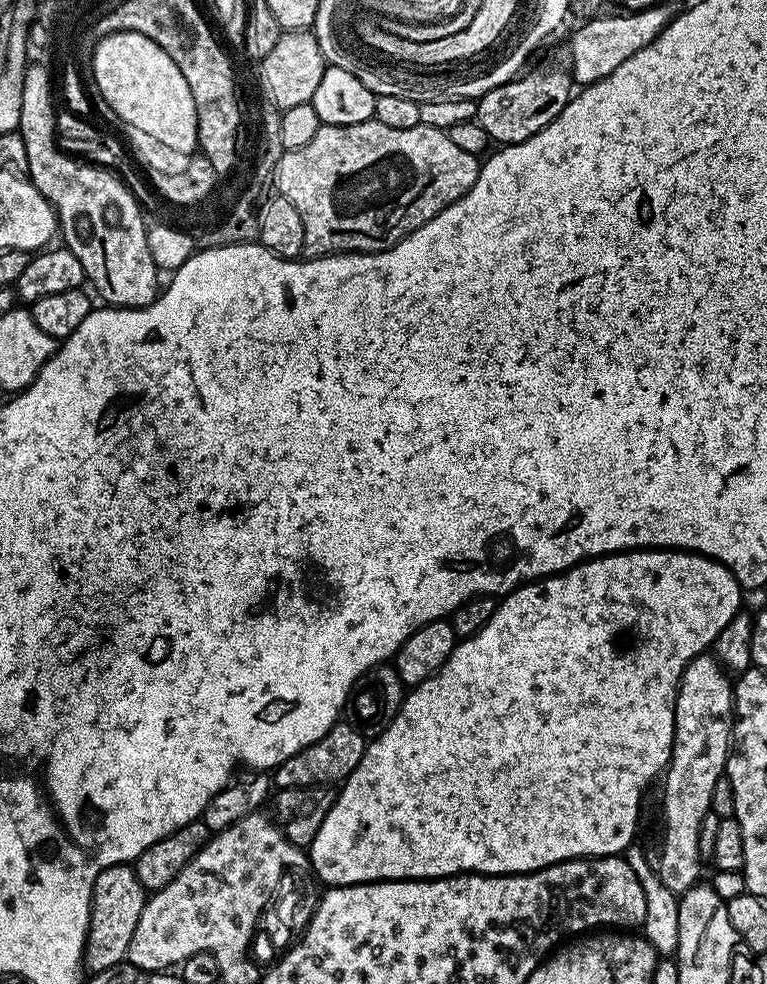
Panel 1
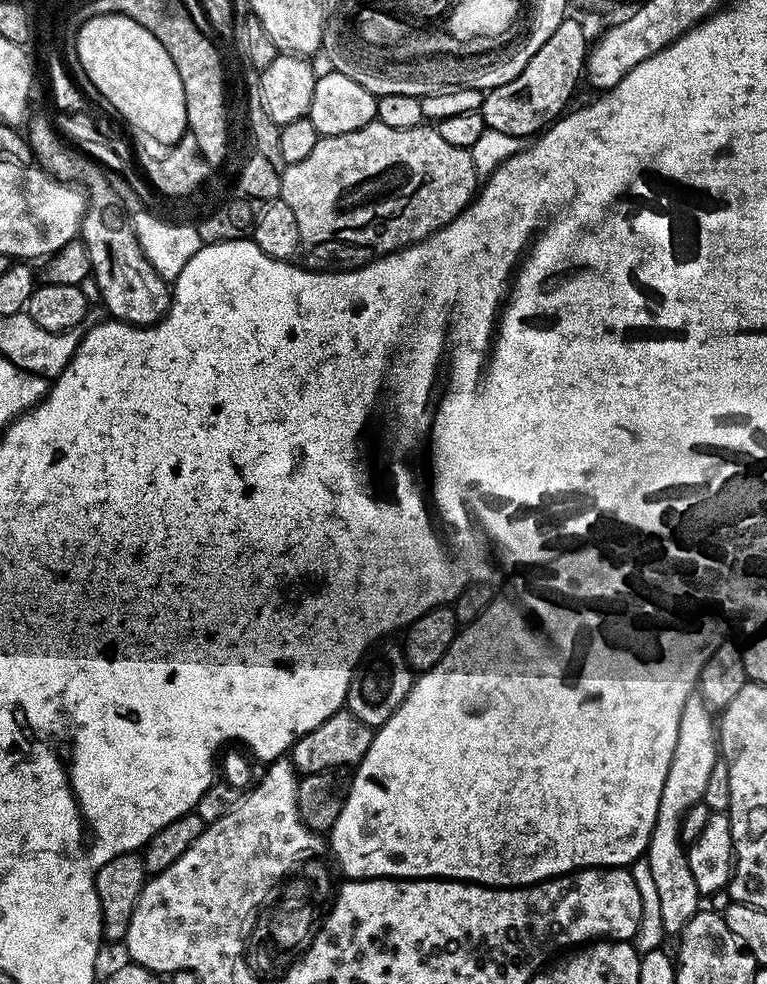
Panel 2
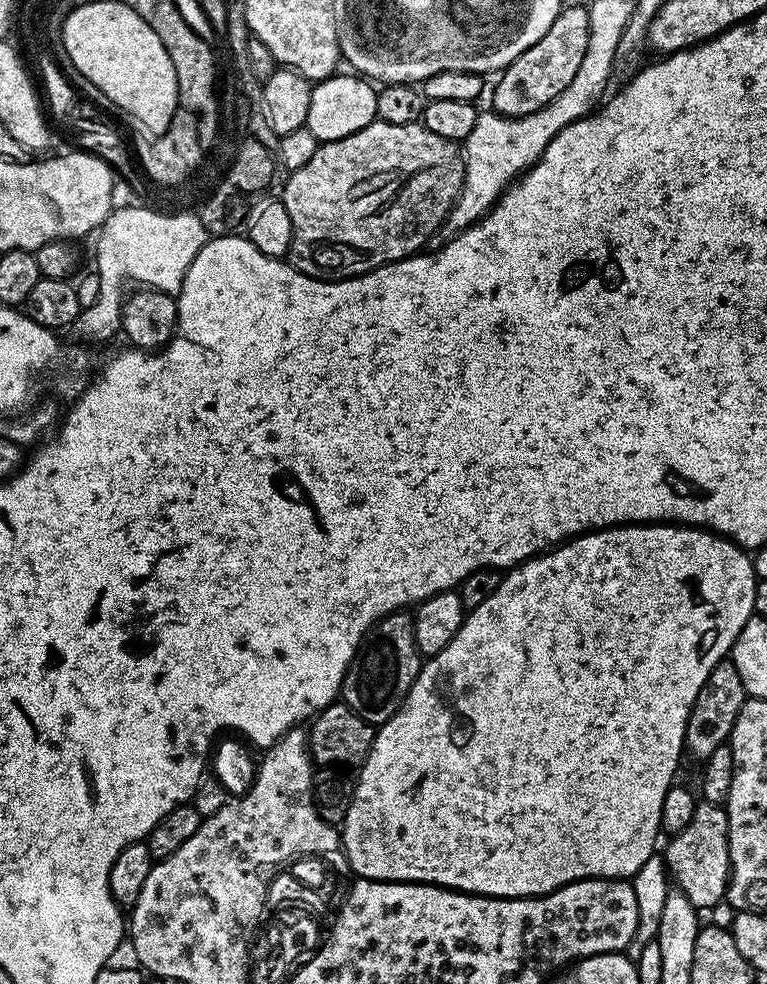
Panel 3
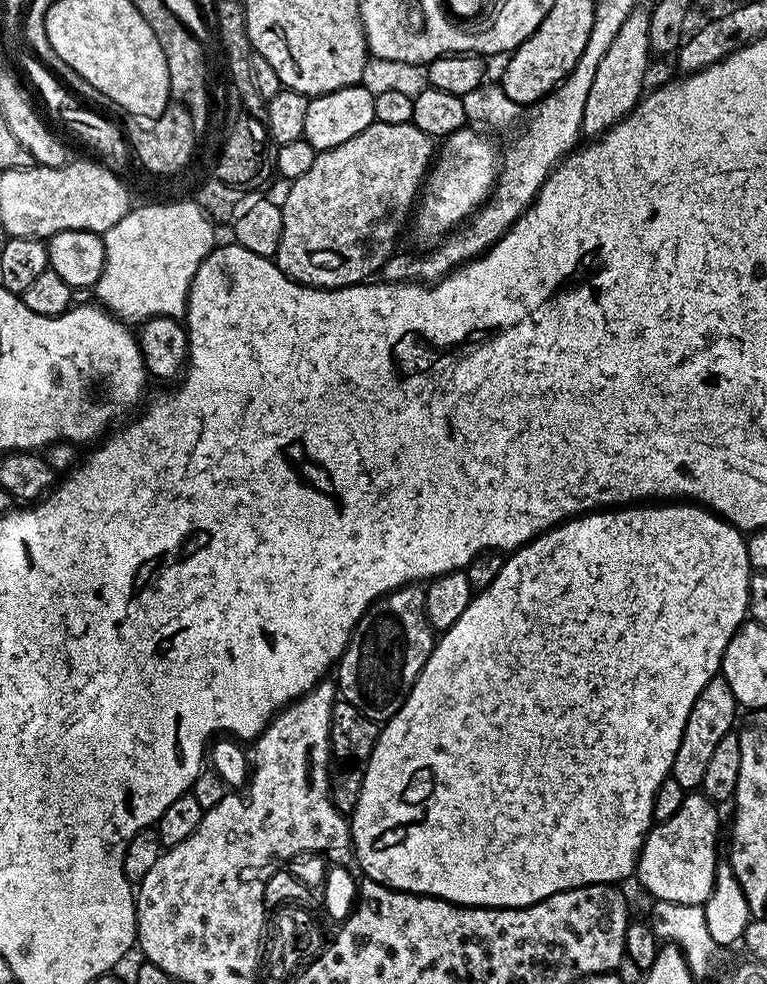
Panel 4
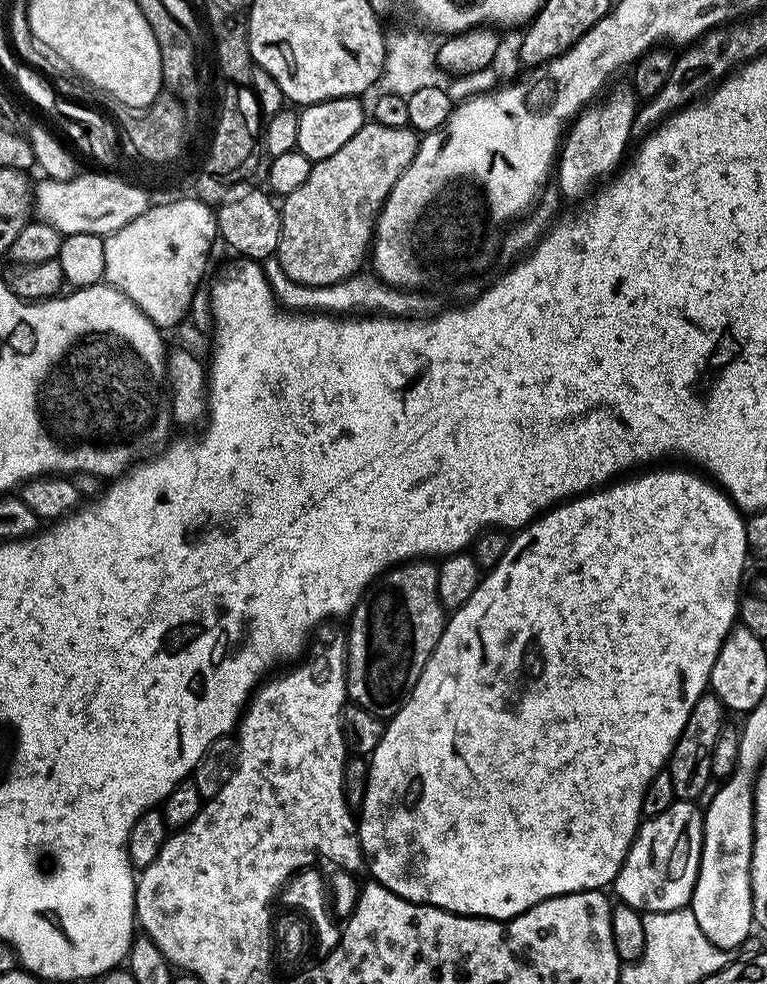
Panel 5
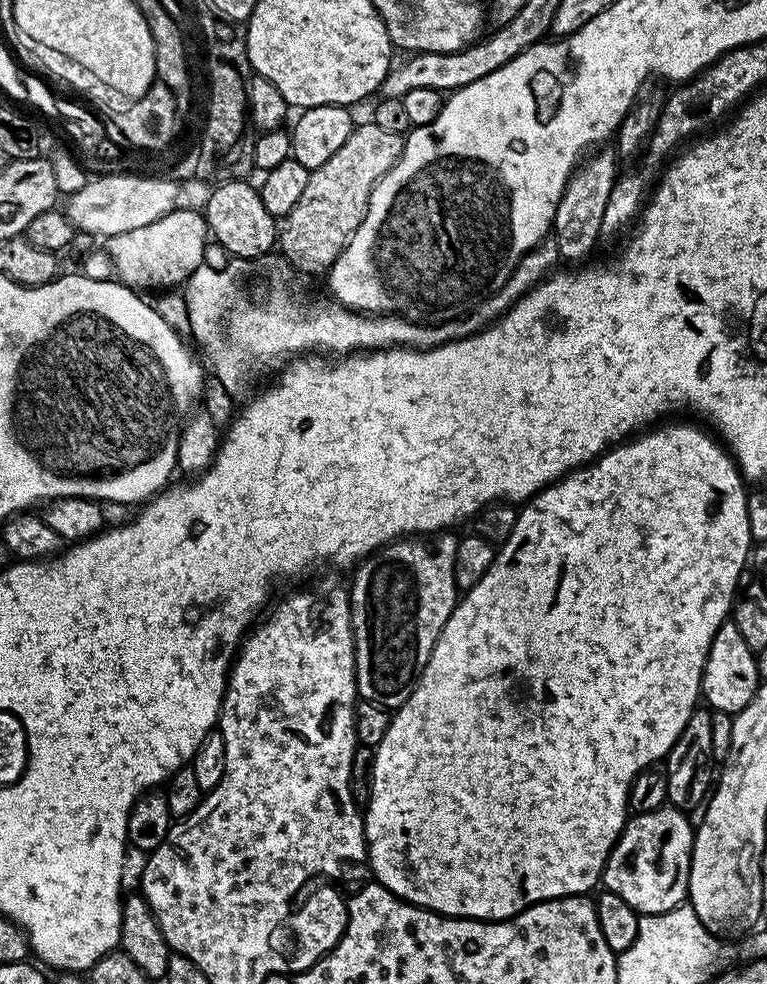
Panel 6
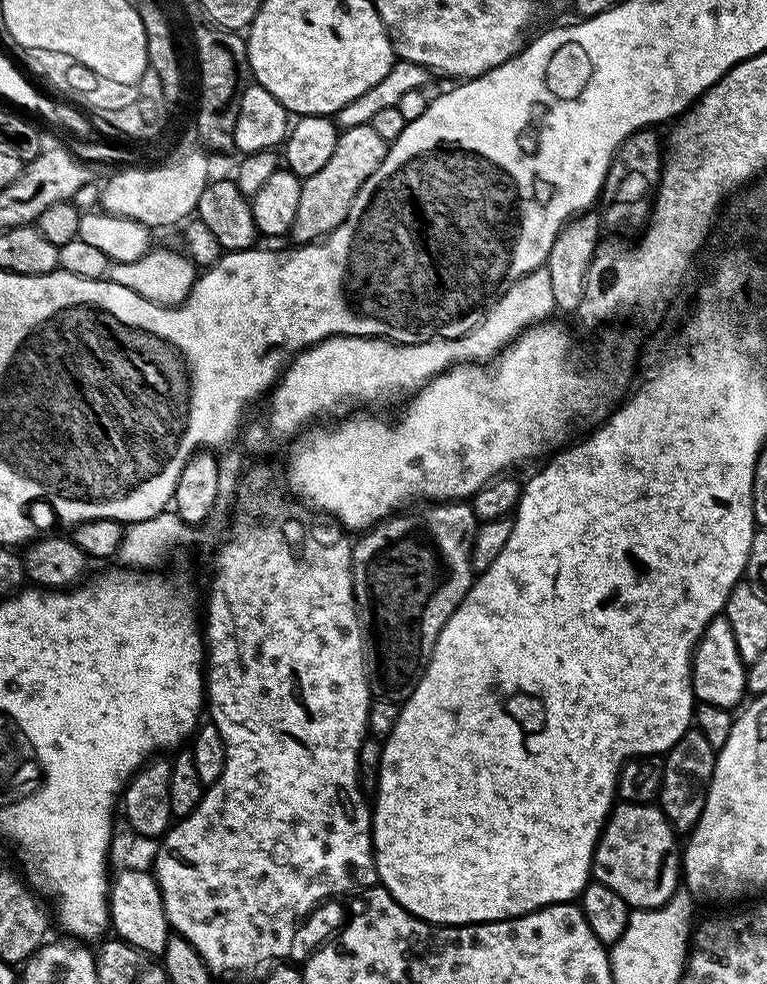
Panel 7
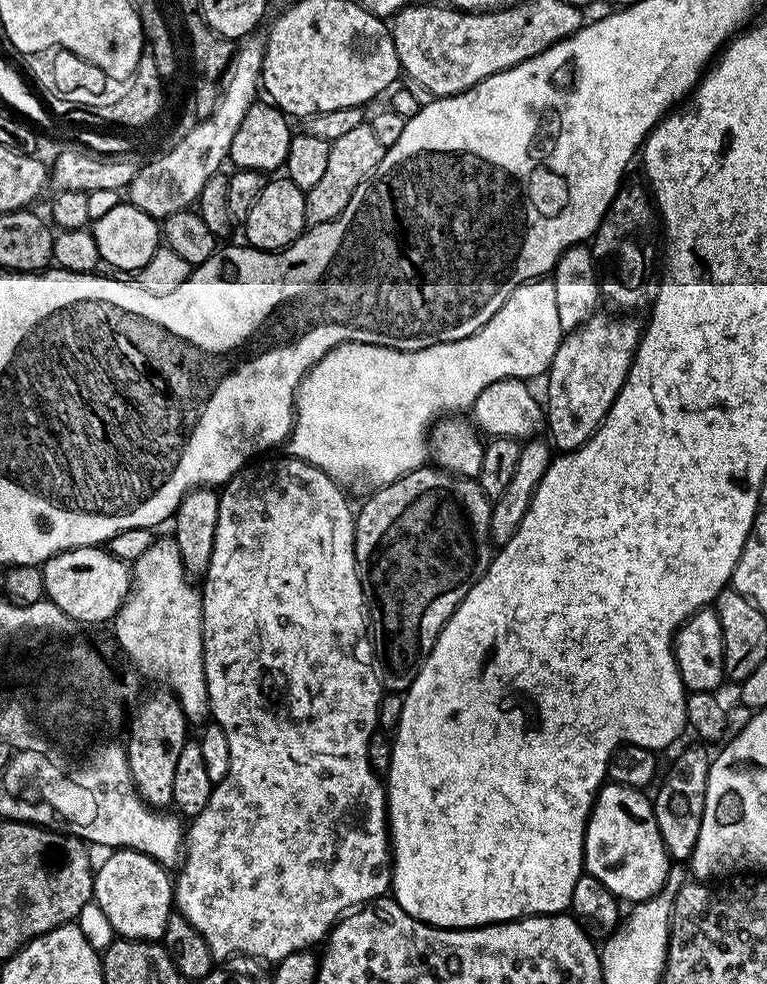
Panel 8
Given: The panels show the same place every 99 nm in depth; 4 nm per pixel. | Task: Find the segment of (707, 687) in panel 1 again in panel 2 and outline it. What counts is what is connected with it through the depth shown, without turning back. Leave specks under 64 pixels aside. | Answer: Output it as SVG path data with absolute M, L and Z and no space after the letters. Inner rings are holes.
M693 694L682 710L682 722L678 722L678 742L674 746L674 758L662 786L662 798L658 818L654 822L652 837L648 843L646 859L654 887L658 889L658 906L662 910L662 926L669 937L679 937L687 923L702 908L702 893L690 874L686 845L682 839L684 817L706 793L706 782L718 759L718 724L713 709L698 694Z

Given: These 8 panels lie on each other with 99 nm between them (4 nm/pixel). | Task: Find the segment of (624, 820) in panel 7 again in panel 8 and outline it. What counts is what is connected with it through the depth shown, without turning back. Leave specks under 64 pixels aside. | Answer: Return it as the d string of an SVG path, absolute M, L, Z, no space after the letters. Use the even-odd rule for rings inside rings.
M605 783L596 796L584 835L584 872L598 878L606 890L624 902L648 900L658 894L670 867L662 834L658 834L653 801L644 796L639 788Z

